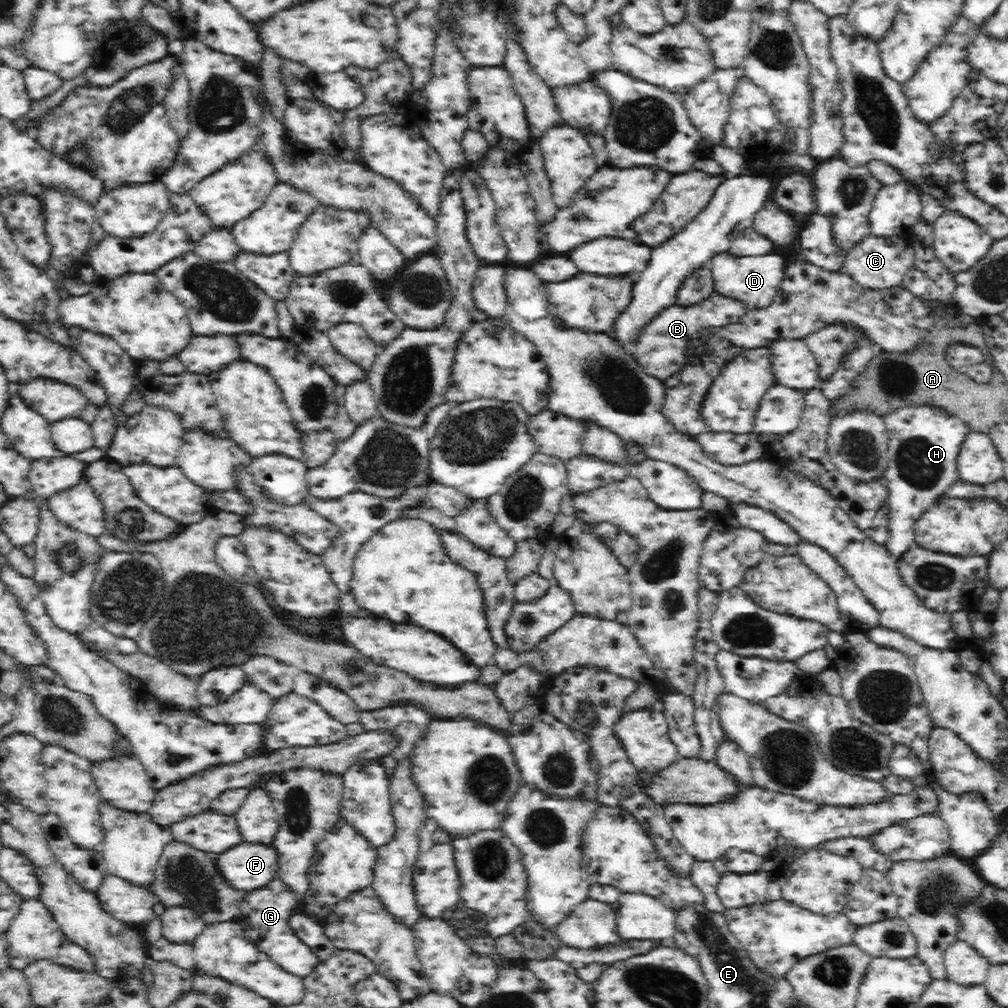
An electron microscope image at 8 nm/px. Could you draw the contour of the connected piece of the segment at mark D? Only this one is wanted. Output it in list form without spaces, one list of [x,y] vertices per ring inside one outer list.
[[[727,251],[714,256],[707,267],[714,275],[714,290],[724,296],[742,300],[749,304],[751,310],[766,308],[776,298],[778,288],[785,277],[785,270],[790,260],[782,255],[765,254],[764,256],[734,258]]]

